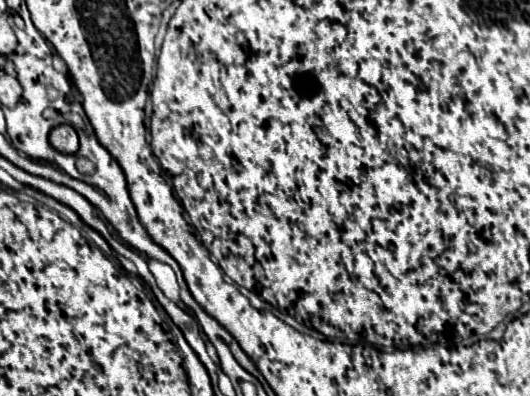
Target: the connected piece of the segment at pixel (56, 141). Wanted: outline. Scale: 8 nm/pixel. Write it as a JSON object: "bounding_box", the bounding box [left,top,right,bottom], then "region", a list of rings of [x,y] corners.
{"bounding_box":[50,124,78,154],"region":[[[60,124],[50,132],[50,144],[64,154],[76,154],[78,152],[78,134],[70,124]]]}

